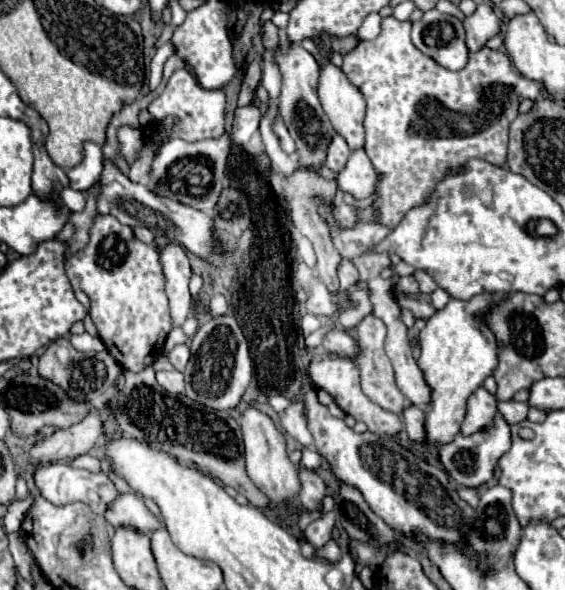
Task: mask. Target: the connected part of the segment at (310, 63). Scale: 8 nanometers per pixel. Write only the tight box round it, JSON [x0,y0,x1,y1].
[274,42,334,168]

